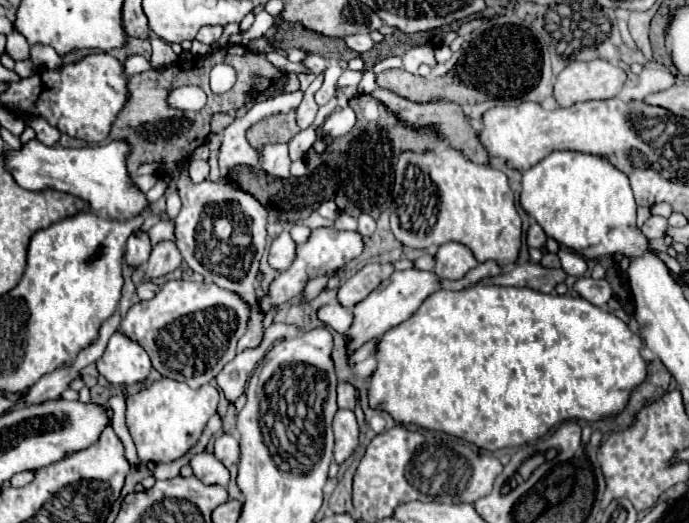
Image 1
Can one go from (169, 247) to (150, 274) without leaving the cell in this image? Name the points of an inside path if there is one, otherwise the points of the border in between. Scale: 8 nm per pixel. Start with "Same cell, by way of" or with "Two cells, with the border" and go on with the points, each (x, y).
Same cell, by way of (153, 262)

